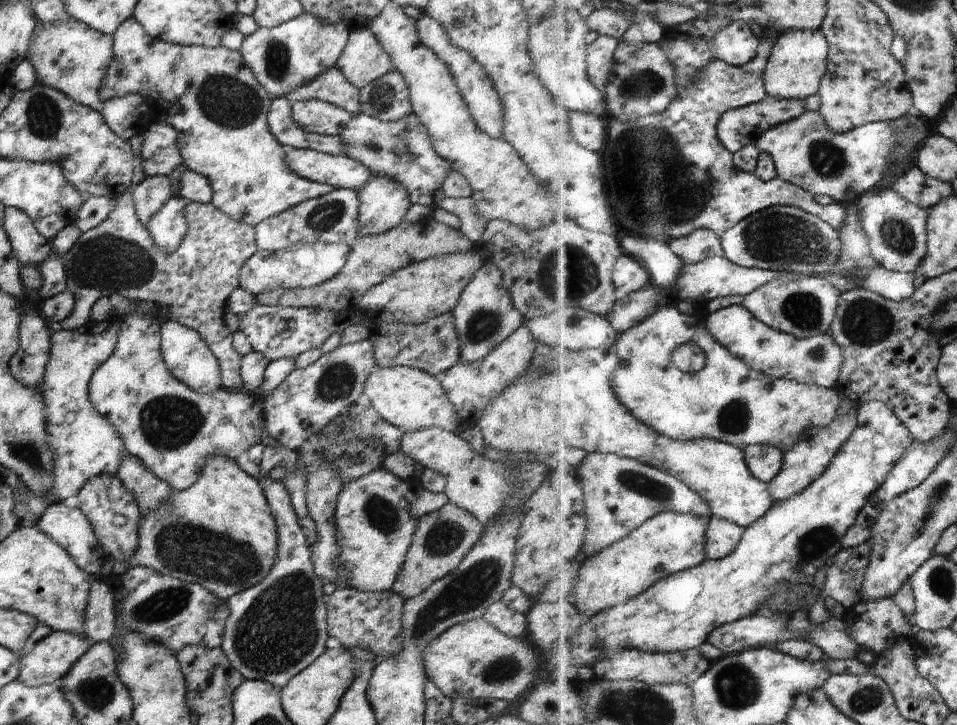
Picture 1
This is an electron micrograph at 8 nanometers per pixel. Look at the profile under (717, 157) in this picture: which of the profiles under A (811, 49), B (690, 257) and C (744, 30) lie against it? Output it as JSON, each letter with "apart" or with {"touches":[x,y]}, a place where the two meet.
{"A":{"touches":[767,66]},"B":{"touches":[692,231]},"C":{"touches":[745,63]}}

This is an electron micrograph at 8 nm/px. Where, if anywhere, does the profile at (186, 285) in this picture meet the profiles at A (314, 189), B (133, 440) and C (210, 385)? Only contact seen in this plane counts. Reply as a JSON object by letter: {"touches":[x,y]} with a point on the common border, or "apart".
{"A":{"touches":[229,215]},"B":{"touches":[146,302]},"C":{"touches":[204,343]}}

